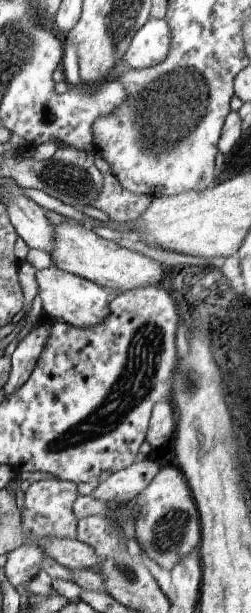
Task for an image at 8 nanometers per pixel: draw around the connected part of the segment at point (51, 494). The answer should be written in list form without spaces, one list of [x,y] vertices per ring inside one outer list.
[[[43,480],[43,481],[37,481],[33,482],[28,490],[25,492],[25,500],[24,505],[19,508],[20,516],[21,516],[21,522],[23,529],[28,535],[37,536],[38,539],[42,538],[48,538],[49,536],[54,539],[76,539],[77,538],[77,526],[79,523],[79,520],[76,518],[75,512],[73,511],[73,504],[76,502],[76,499],[79,497],[78,490],[76,489],[77,484],[72,481],[59,481],[59,480]]]

